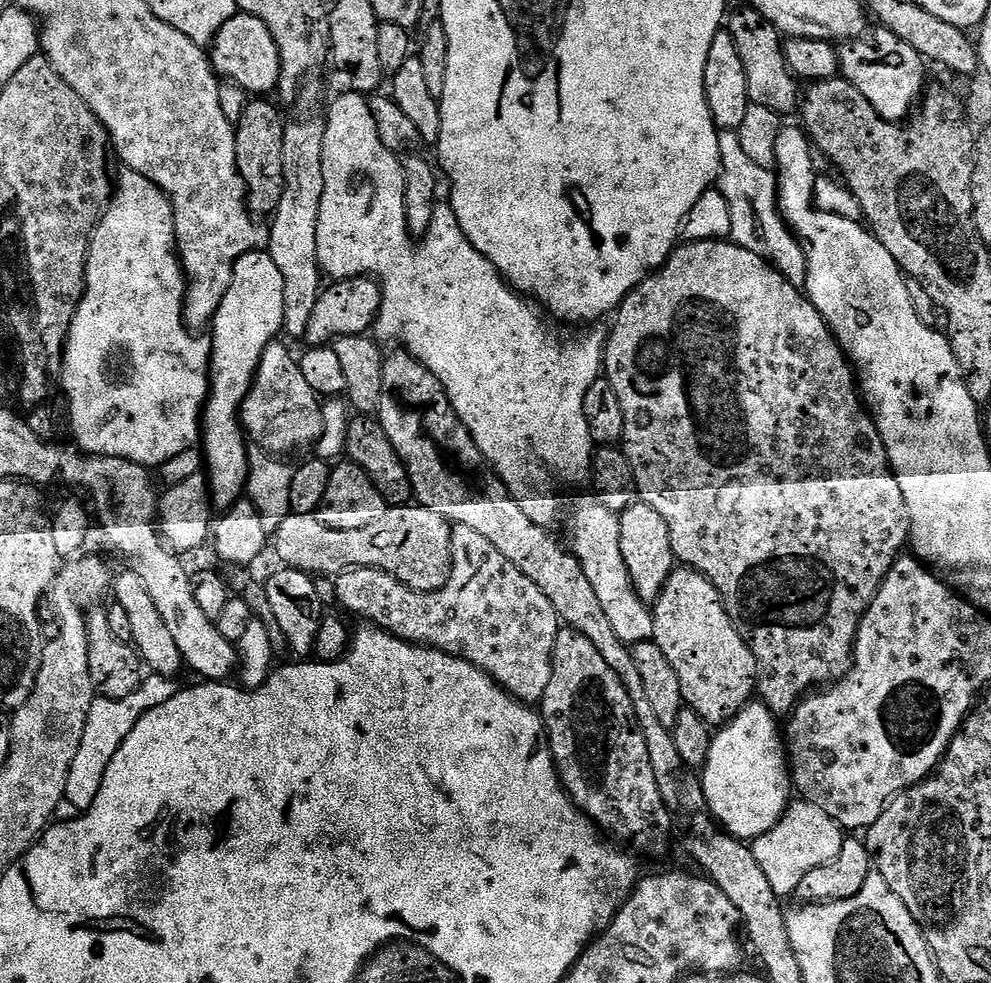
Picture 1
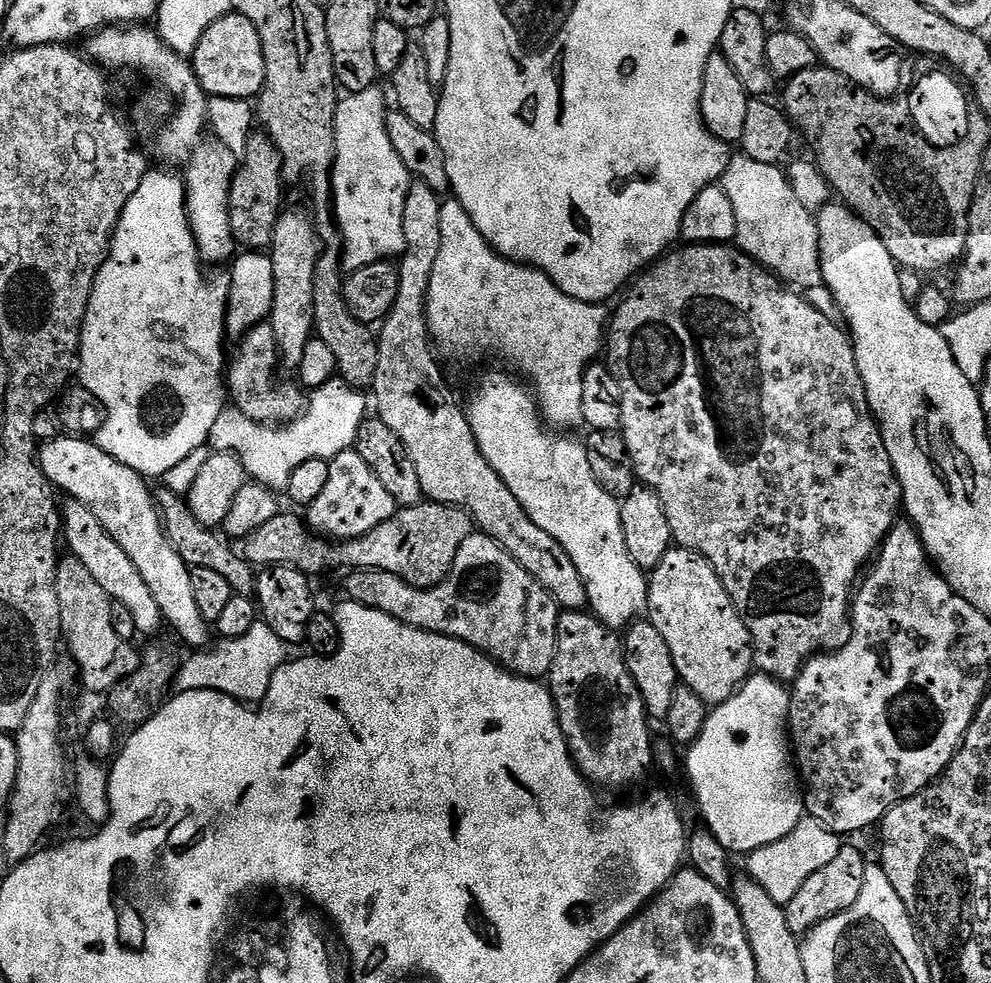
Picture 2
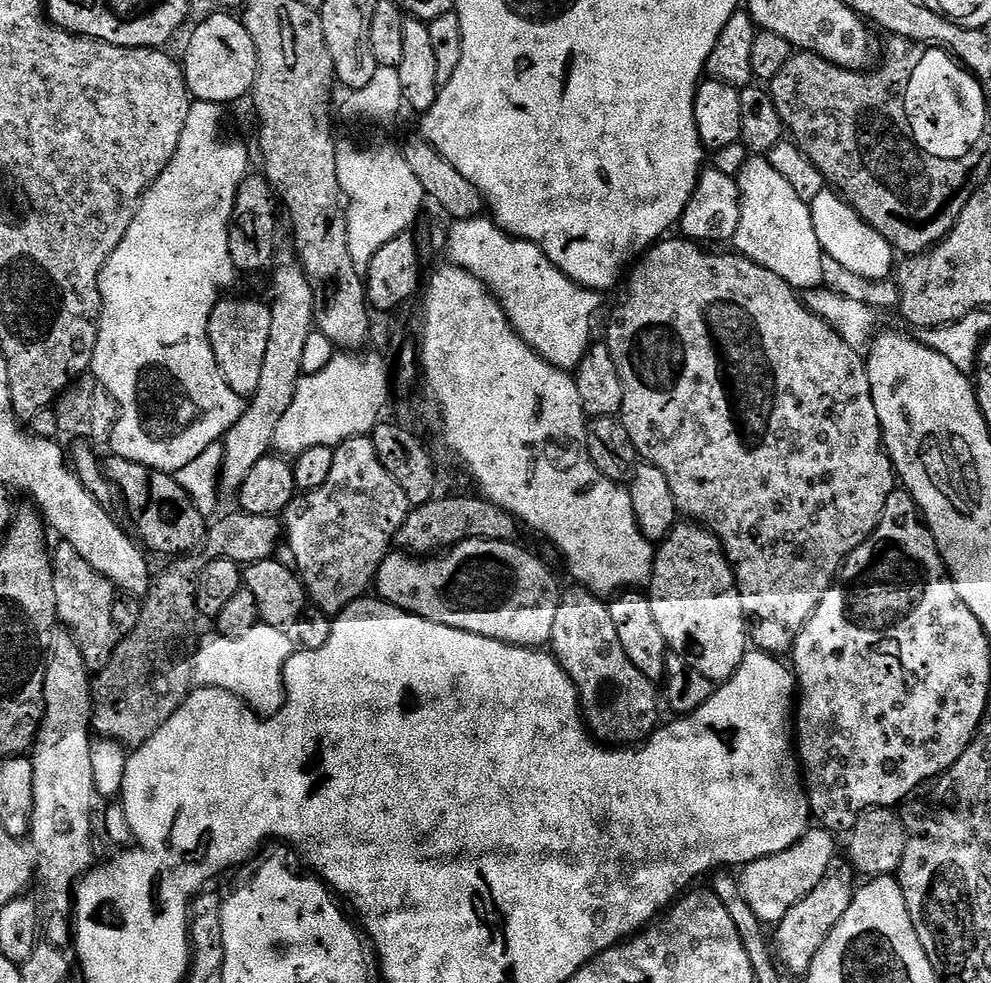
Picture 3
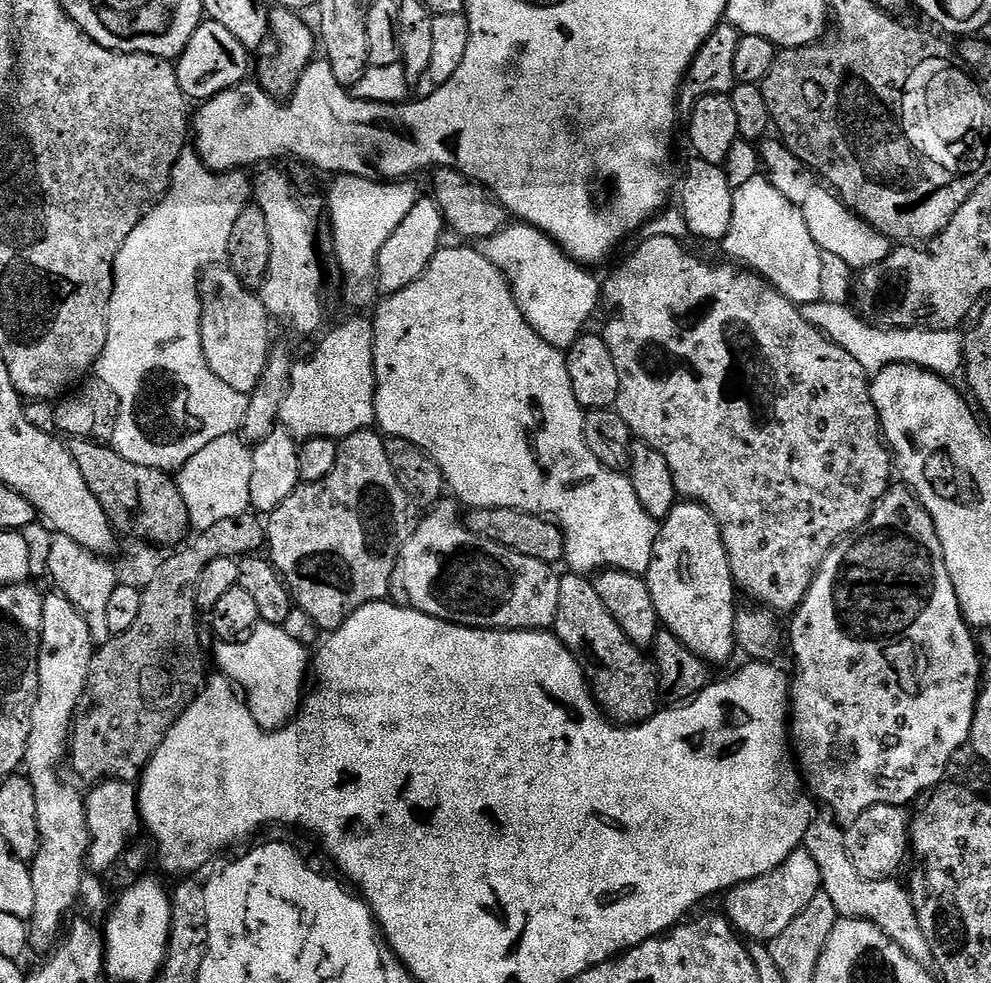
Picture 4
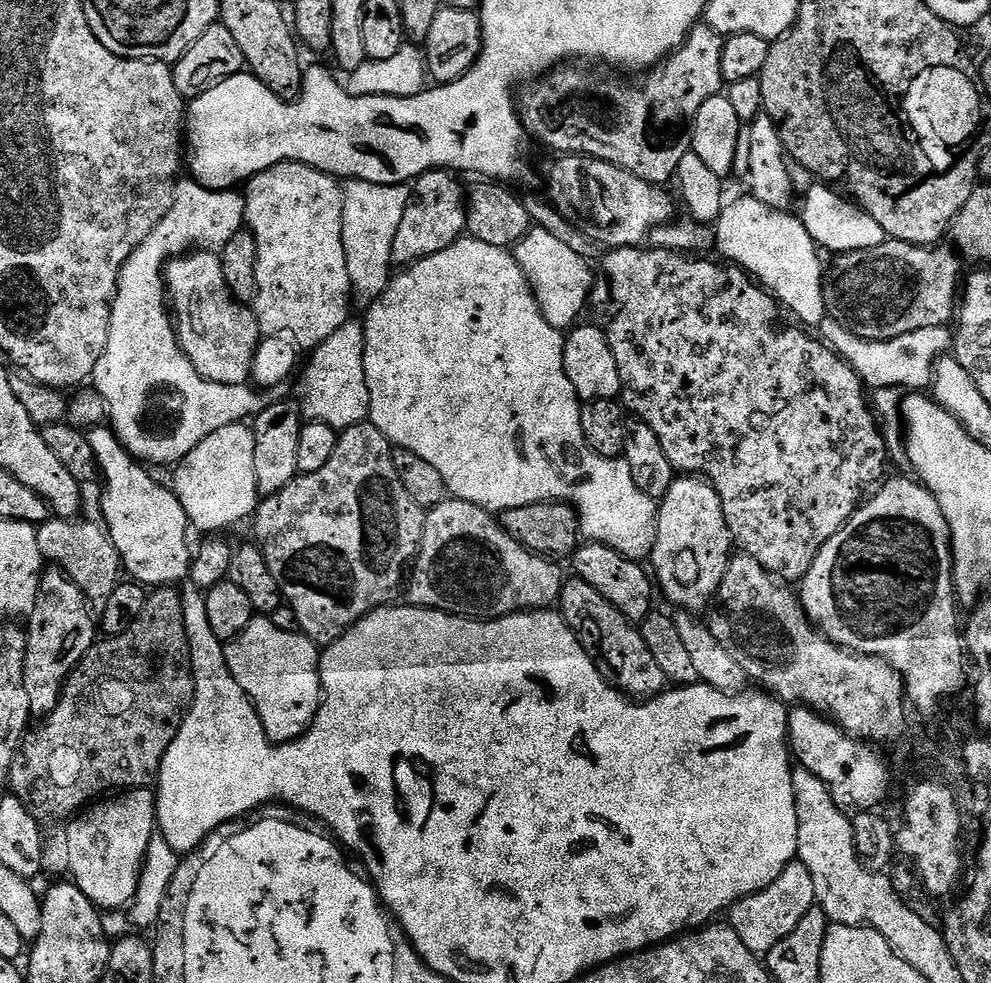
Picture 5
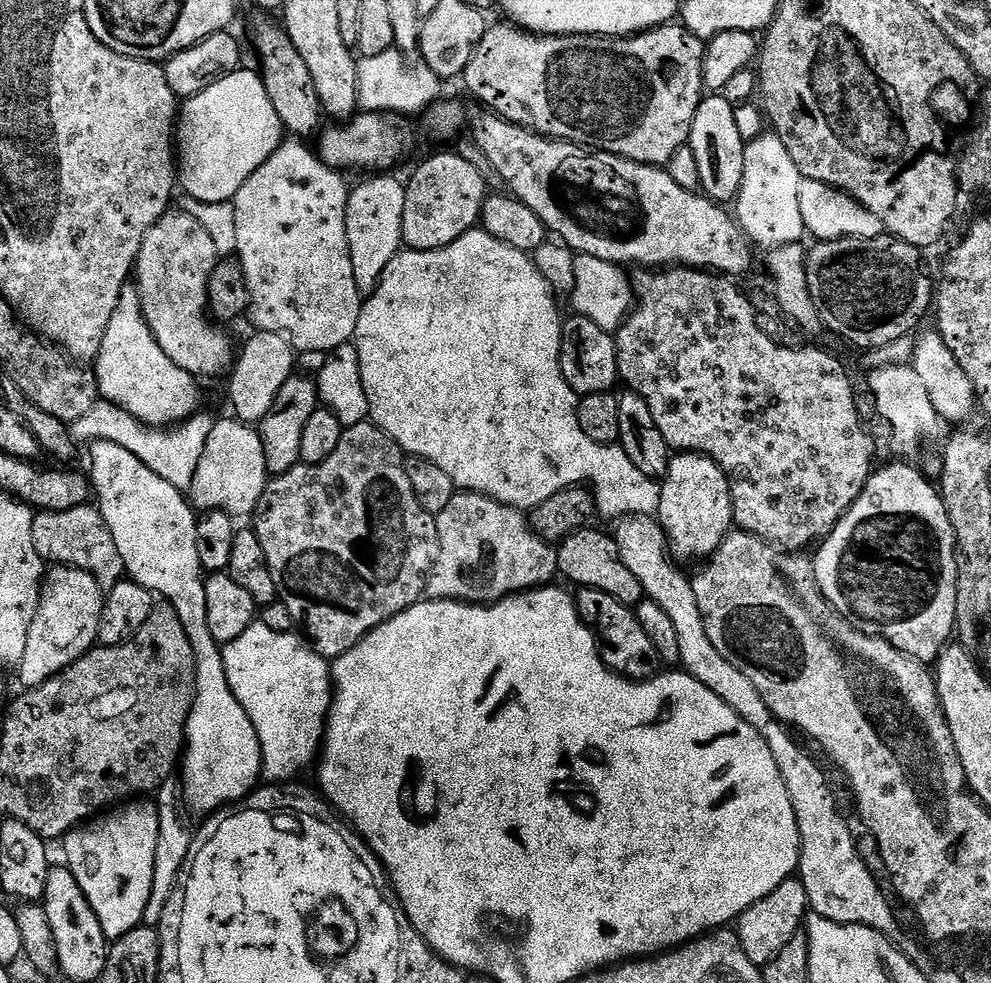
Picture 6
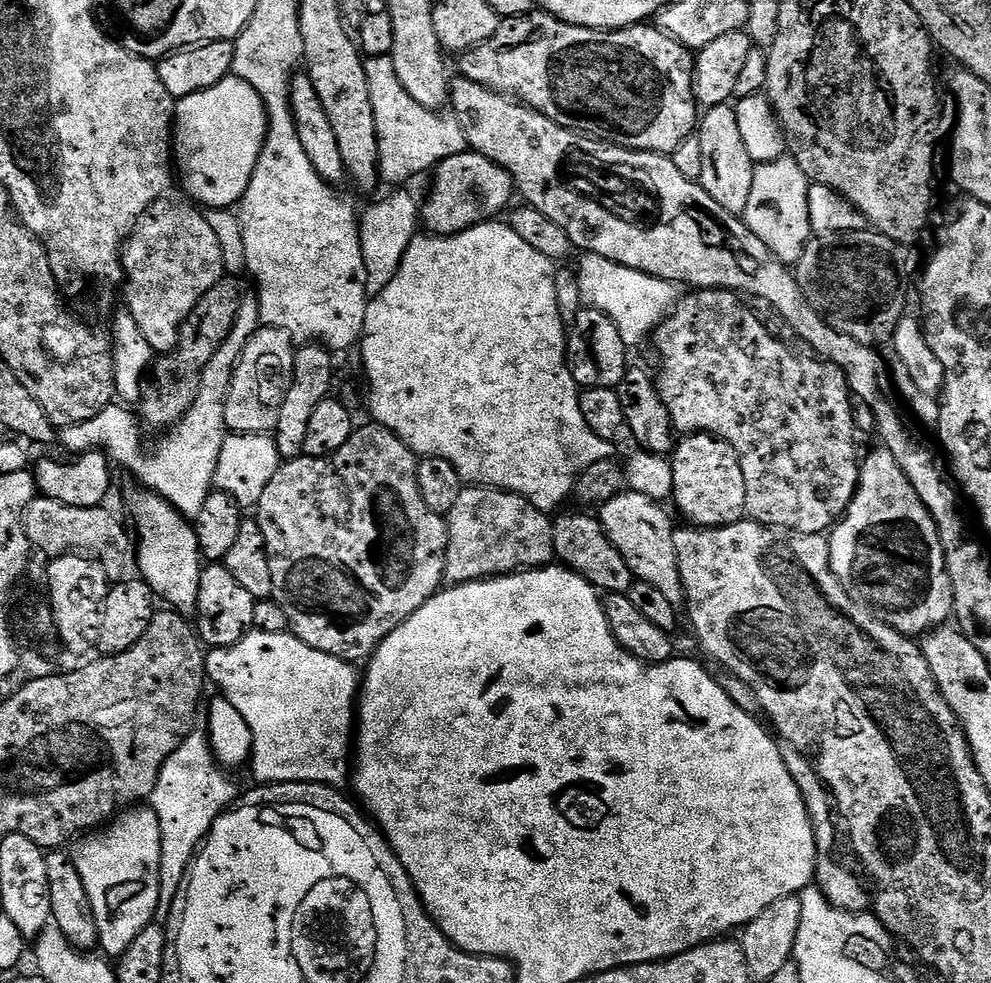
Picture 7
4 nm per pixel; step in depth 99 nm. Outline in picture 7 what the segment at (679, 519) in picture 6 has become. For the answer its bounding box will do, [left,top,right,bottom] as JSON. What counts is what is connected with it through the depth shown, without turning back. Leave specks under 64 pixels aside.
[670,434,745,528]

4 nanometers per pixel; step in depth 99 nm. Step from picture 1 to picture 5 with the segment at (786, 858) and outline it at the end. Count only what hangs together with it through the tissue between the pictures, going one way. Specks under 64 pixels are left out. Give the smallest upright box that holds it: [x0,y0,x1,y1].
[730,862,815,954]

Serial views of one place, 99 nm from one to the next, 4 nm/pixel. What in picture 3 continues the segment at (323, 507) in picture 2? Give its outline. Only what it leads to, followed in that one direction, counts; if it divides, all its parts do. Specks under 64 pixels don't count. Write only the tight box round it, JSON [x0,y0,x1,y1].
[282,435,410,618]

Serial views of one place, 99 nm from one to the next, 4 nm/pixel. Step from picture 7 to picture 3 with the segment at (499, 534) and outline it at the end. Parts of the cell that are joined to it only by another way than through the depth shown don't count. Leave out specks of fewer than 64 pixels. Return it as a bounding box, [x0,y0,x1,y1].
[375,540,562,649]

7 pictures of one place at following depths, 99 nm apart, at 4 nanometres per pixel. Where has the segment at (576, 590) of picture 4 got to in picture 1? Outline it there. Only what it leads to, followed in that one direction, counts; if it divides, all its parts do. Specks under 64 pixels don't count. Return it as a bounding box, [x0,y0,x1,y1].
[538,627,673,852]

